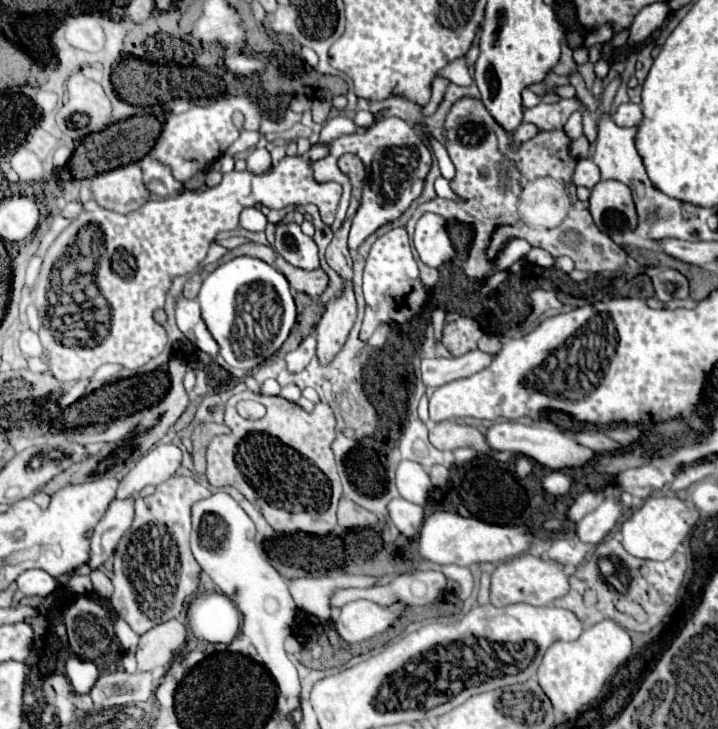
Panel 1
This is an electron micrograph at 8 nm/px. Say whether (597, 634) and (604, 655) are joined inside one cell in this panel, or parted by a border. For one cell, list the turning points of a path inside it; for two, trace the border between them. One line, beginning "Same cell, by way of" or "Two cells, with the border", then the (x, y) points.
Same cell, by way of (595, 643)

